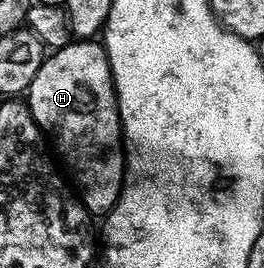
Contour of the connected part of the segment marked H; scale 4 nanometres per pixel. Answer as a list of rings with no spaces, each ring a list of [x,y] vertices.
[[[73,39],[61,48],[54,48],[29,80],[27,108],[38,130],[53,136],[58,155],[81,188],[82,206],[90,214],[105,215],[117,201],[123,184],[125,158],[109,64],[104,48],[95,42]]]

